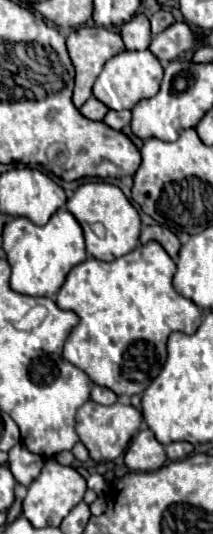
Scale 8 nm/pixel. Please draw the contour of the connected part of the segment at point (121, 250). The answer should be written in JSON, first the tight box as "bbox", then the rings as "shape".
{"bbox":[66,182,142,262],"shape":[[[86,182],[74,192],[66,208],[74,214],[74,218],[84,228],[86,250],[92,258],[108,262],[136,248],[142,225],[141,219],[138,210],[130,204],[130,200],[124,196],[124,192],[118,186],[106,182]]]}

